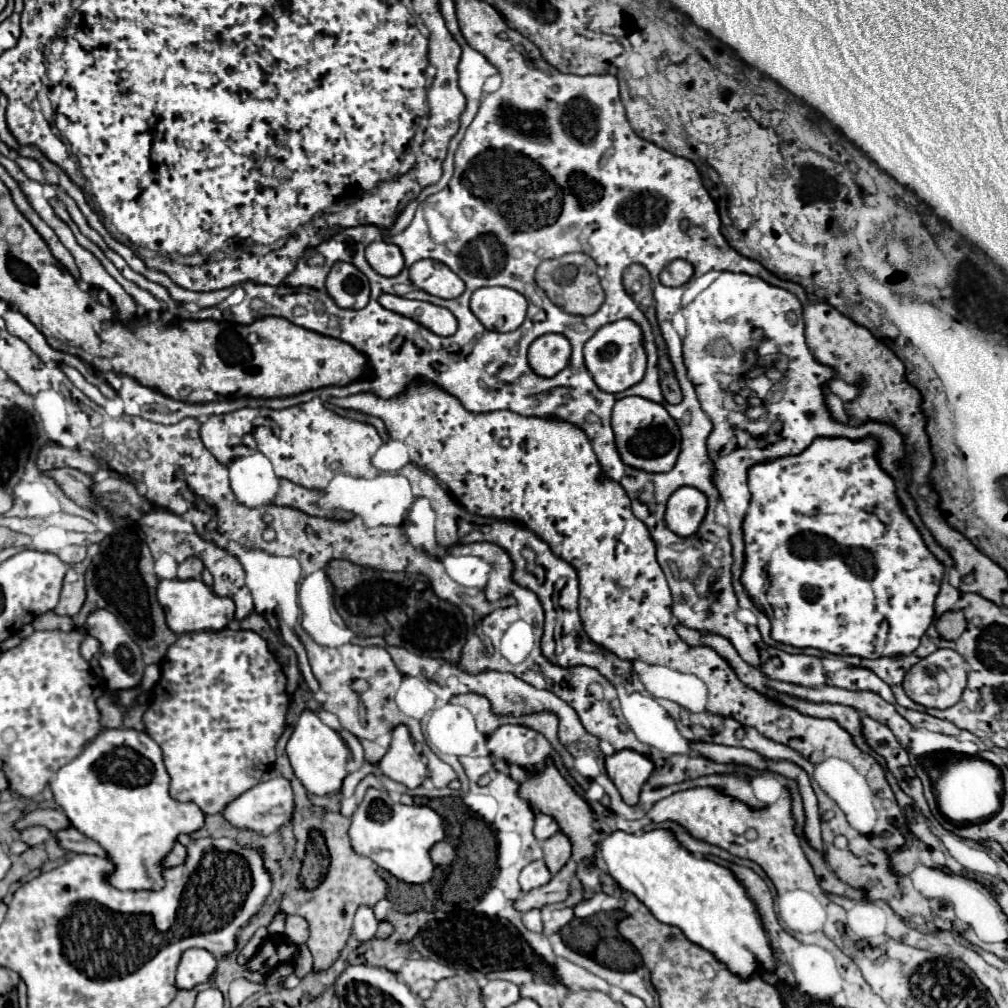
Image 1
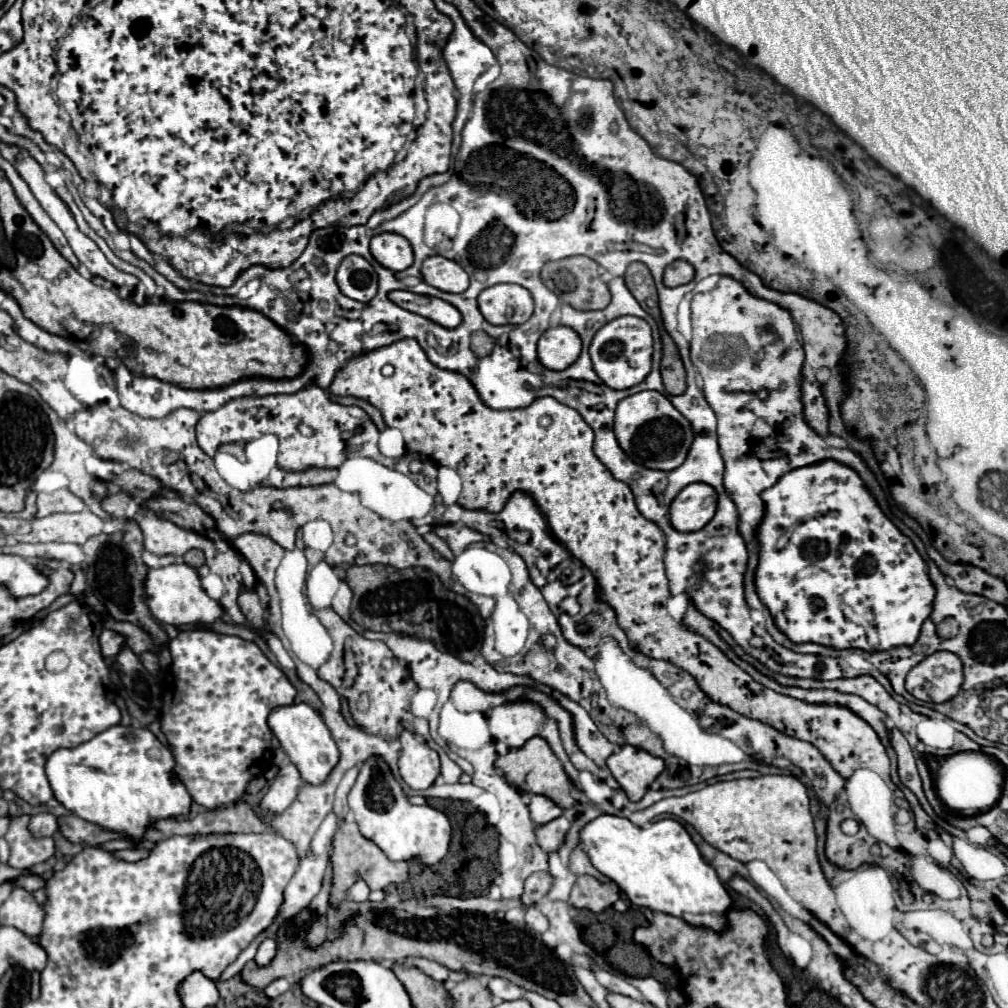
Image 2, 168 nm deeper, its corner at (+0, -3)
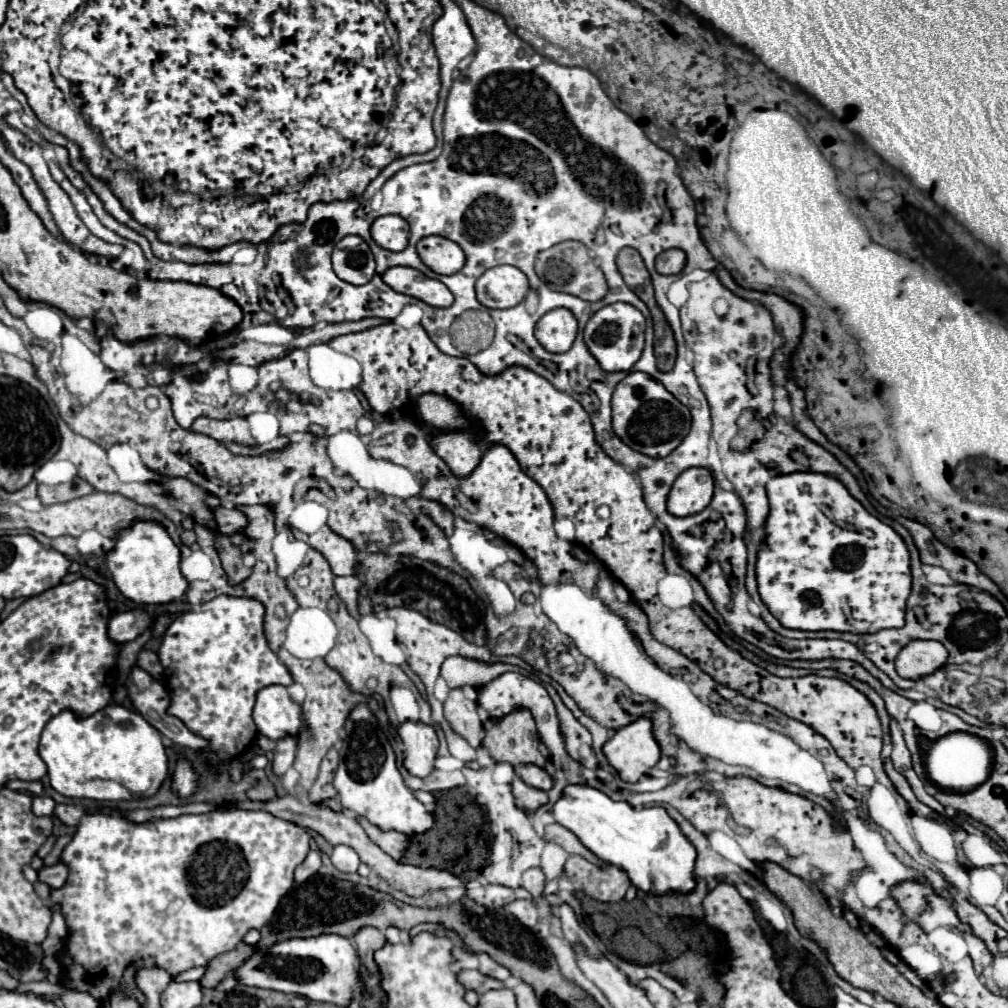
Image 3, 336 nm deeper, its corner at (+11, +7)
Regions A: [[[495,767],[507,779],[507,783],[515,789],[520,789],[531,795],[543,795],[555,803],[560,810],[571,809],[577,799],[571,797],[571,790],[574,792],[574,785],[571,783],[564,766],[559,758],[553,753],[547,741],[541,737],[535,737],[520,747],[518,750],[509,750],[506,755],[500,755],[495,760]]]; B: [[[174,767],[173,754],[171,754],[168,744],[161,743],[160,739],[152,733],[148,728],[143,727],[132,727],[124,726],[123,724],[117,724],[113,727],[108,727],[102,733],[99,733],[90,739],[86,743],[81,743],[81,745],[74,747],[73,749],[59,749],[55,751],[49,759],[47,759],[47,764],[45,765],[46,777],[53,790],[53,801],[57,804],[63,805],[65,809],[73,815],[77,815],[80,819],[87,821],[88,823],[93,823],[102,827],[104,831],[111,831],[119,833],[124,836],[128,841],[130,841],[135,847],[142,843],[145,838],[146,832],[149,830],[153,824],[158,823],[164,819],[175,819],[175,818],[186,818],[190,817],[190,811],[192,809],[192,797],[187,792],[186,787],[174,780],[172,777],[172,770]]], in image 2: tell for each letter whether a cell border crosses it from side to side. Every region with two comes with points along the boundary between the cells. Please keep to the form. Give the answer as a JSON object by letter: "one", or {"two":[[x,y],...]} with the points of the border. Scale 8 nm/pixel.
{"A":"one","B":"one"}

